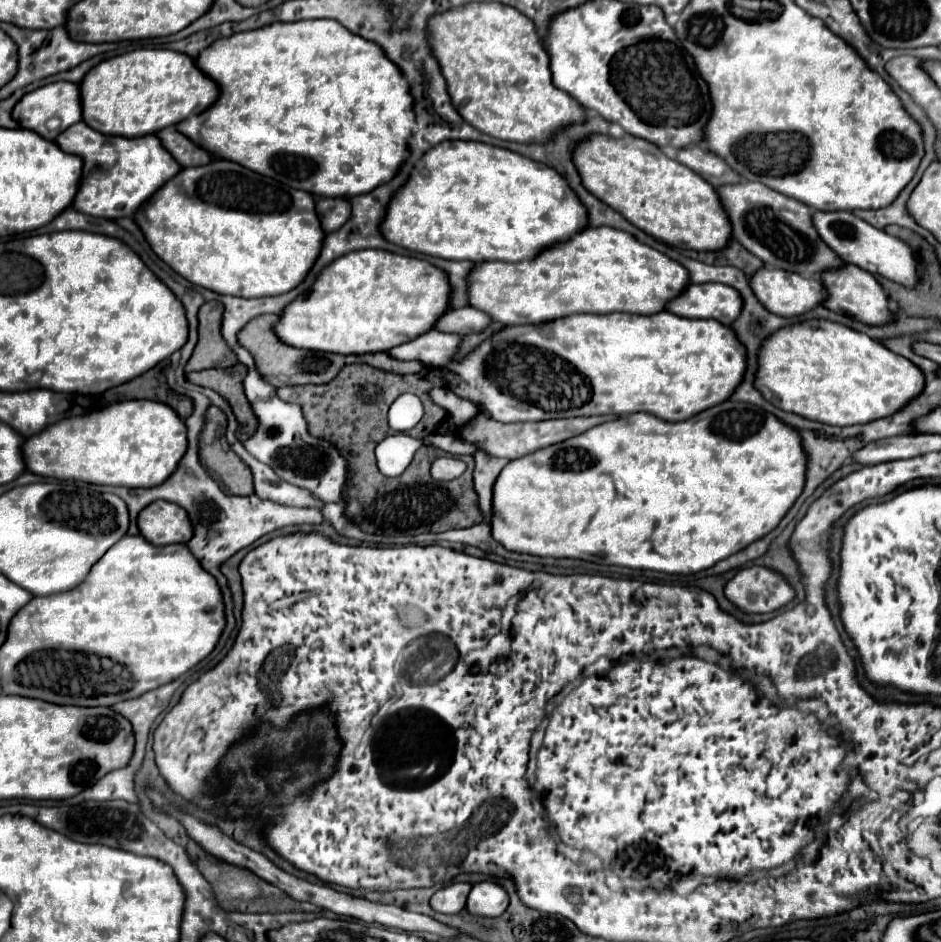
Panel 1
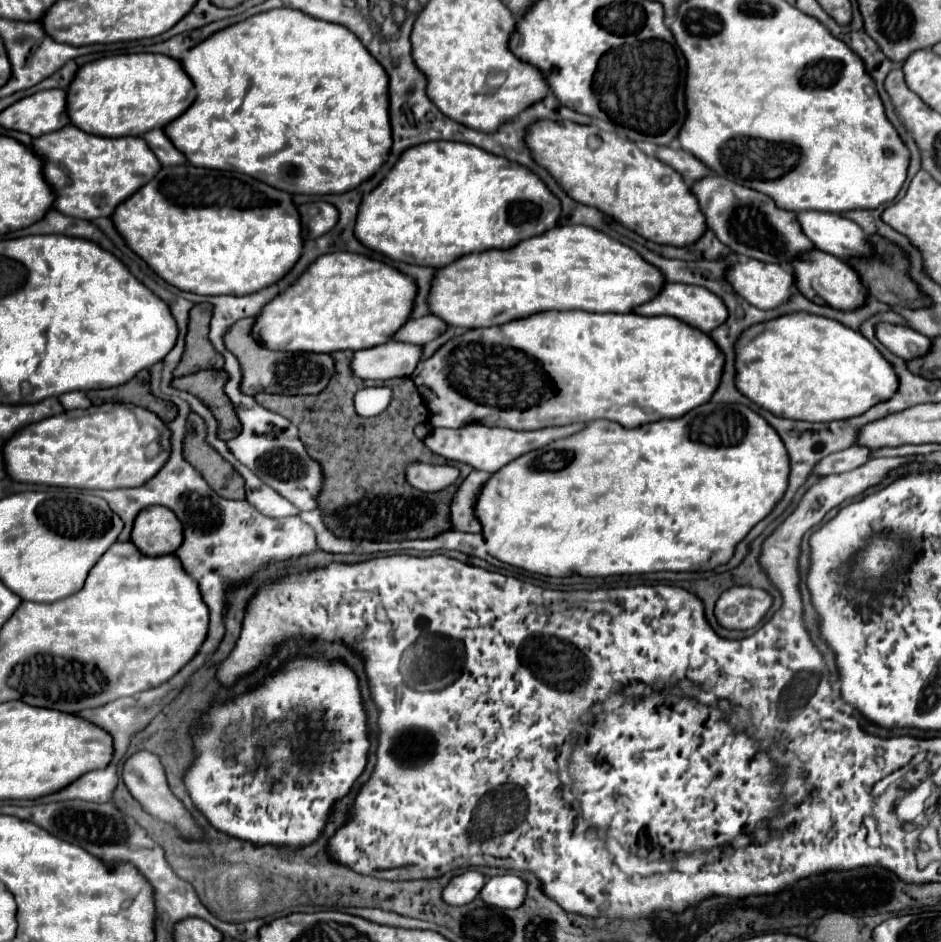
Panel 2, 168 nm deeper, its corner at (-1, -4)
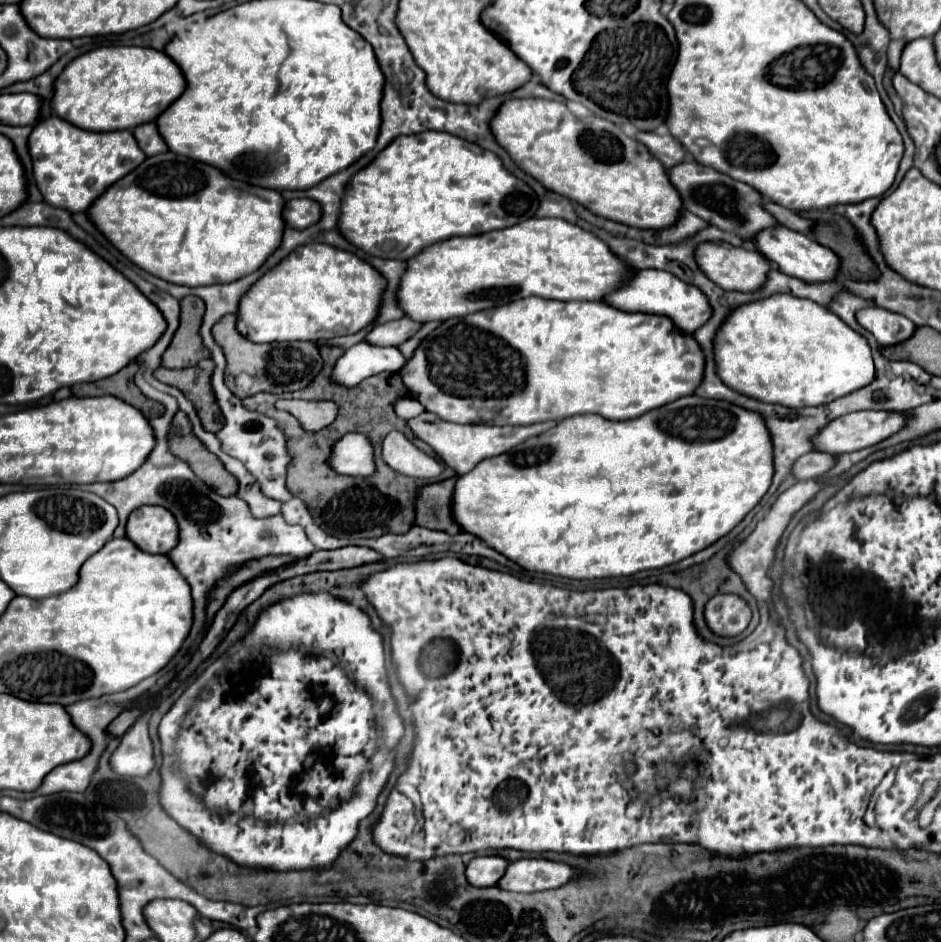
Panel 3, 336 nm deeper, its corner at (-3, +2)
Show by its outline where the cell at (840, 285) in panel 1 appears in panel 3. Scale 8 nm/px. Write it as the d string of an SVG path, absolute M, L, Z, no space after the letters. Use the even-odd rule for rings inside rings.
M778 227L778 231L762 231L762 239L758 239L756 245L762 251L762 255L766 255L766 259L770 259L782 273L806 283L834 281L840 269L840 257L834 251L810 239L808 235L802 235L788 227Z

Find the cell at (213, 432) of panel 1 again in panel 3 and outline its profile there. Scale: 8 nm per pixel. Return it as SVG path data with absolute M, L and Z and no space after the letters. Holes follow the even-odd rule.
M178 411L170 429L170 451L190 465L190 469L218 495L236 495L238 479L228 473L222 461L210 453L192 433L192 423L184 411Z

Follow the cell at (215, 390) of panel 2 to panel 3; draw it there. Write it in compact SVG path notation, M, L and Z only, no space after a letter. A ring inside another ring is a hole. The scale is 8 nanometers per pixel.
M204 359L192 369L174 371L174 369L160 367L156 371L156 379L184 391L184 395L194 403L206 431L218 433L224 427L224 415L216 403L214 391L212 391L212 381L210 381L212 371L214 371L214 361Z

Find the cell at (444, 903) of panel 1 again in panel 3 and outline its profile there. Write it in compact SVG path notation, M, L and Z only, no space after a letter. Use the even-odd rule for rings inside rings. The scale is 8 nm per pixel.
M496 855L476 857L466 867L466 879L472 887L492 887L502 877L508 861Z

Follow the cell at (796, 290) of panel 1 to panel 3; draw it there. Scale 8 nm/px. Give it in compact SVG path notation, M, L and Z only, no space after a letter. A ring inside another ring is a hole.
M720 241L718 243L702 243L702 247L698 247L696 259L698 259L698 265L702 265L702 271L706 271L706 275L726 291L742 291L742 293L758 291L766 283L768 273L772 269L770 261L760 251L732 247L728 243L720 243Z

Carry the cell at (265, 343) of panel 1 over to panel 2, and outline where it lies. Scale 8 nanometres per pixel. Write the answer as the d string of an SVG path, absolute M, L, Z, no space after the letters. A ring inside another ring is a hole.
M240 319L236 321L228 333L224 335L224 345L228 351L234 353L234 357L240 361L242 367L242 383L240 391L244 395L256 395L260 391L264 393L276 393L276 395L316 395L320 393L334 369L334 361L326 353L282 353L282 351L270 351L262 345L258 345L250 337L254 319Z

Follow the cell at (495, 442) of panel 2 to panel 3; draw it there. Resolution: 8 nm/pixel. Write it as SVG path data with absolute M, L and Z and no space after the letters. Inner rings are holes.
M422 413L414 419L410 419L408 425L414 431L414 435L418 439L422 439L424 443L428 443L446 465L450 465L458 475L464 475L468 471L472 471L480 461L490 459L490 457L498 457L498 455L510 451L512 447L516 447L518 443L556 427L556 421L544 421L544 423L520 425L520 427L510 427L510 425L508 427L496 427L496 425L482 425L482 423L478 423L478 425L476 423L474 425L458 425L458 423L446 423L438 417Z

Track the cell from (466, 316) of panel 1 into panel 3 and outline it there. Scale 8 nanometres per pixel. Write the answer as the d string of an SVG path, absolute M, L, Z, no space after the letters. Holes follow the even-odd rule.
M402 317L398 321L388 321L388 323L376 325L366 335L366 341L378 343L378 345L402 345L404 341L414 337L420 331L420 327L422 327L422 323L418 323L410 317Z

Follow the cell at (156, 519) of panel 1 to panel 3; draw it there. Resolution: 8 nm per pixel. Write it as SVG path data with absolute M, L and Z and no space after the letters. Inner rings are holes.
M160 505L138 507L130 513L126 537L146 553L170 553L178 545L176 517Z

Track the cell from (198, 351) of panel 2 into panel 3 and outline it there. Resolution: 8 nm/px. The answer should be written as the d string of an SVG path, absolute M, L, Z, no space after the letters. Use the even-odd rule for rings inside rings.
M184 297L180 301L182 315L180 315L180 327L166 349L166 355L162 357L162 365L166 369L184 369L194 367L202 357L208 355L202 337L200 337L200 325L204 317L204 303L200 297Z

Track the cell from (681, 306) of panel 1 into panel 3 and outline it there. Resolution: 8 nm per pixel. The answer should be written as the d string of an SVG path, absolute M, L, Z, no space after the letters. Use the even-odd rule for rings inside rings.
M654 269L638 271L638 275L634 275L634 279L630 279L630 283L626 283L626 287L622 291L618 291L618 295L610 295L610 299L606 299L606 303L616 309L630 311L630 313L666 315L680 329L684 329L688 333L702 327L712 315L710 301L706 299L706 295L702 295L702 291L698 287L684 283L680 279L674 279L674 275L670 275L668 271L654 271Z

